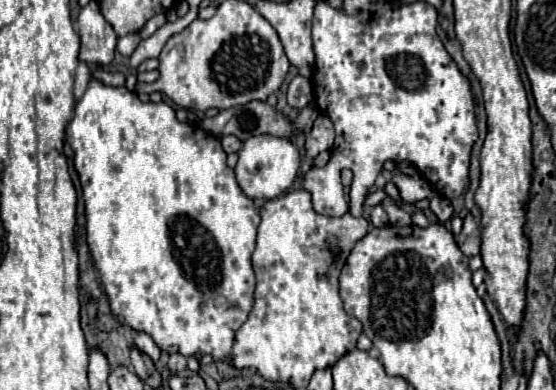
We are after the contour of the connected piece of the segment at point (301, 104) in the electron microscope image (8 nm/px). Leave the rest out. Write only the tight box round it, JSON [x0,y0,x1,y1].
[287,76,313,110]

